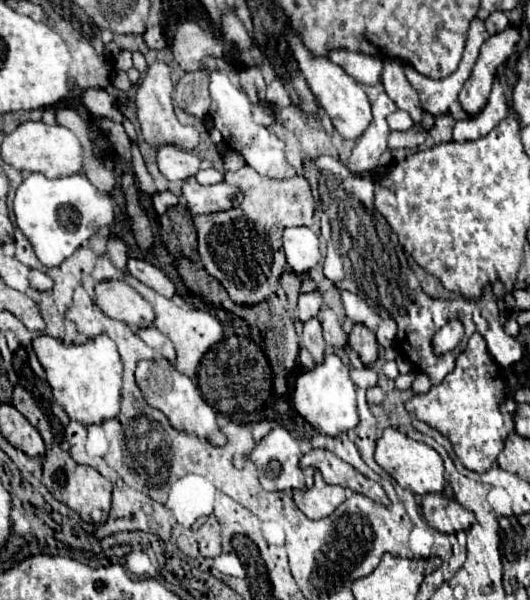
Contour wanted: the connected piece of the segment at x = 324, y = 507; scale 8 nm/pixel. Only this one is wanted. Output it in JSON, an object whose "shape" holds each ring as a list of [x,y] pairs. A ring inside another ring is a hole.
{"shape":[[[317,470],[313,486],[307,490],[293,490],[293,500],[307,518],[319,520],[333,514],[333,510],[345,500],[345,488],[327,484]]]}

